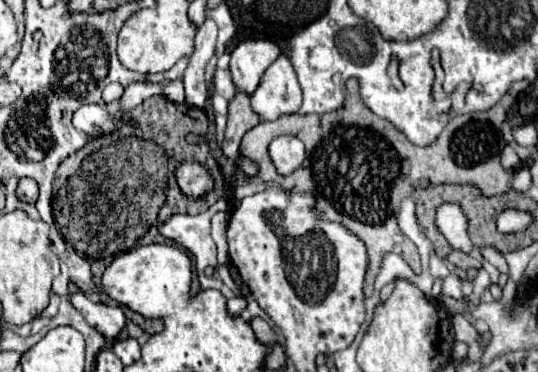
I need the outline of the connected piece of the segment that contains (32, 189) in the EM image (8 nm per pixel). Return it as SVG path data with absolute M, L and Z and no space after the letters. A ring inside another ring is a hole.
M21 179L19 181L19 187L17 187L17 197L23 201L23 203L35 203L37 201L37 195L39 195L39 187L33 179Z

